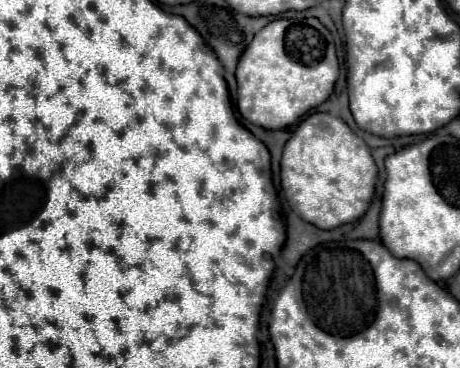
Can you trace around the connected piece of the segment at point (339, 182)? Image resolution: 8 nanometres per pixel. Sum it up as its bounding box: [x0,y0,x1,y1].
[280,113,378,229]

